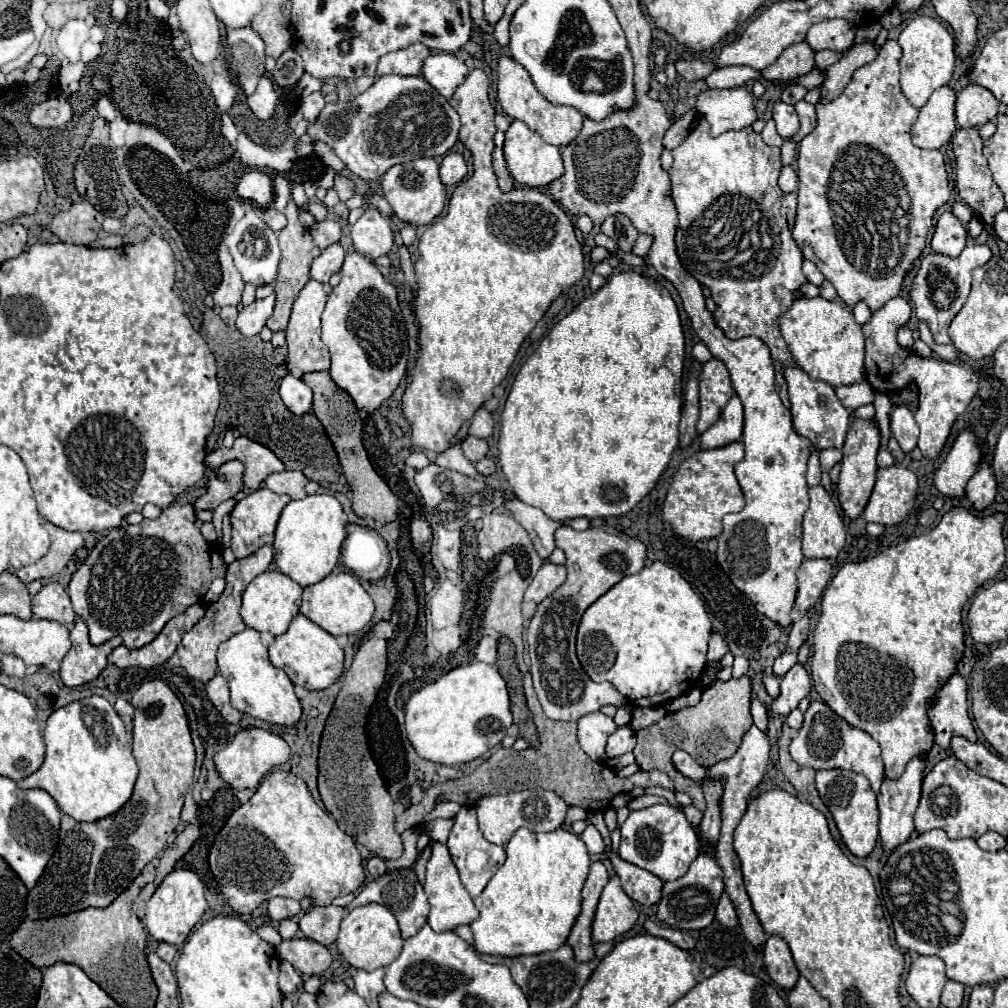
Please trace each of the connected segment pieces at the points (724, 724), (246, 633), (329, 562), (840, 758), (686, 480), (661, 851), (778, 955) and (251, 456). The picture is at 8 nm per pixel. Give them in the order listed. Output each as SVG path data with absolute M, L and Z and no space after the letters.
M742 676L738 680L732 678L728 682L712 684L710 688L704 690L702 700L700 700L698 706L686 708L682 712L666 714L654 726L648 726L648 728L642 728L642 730L636 732L636 738L638 738L638 744L634 748L636 764L644 772L648 772L648 770L666 772L672 778L674 788L680 790L680 792L686 792L692 798L692 804L698 810L704 812L706 810L706 800L704 800L702 790L696 790L696 784L690 782L690 780L674 780L674 766L672 766L670 758L676 750L688 752L700 764L716 764L720 760L730 758L738 750L738 746L742 744L744 734L752 726L750 700L752 700L752 686L750 686L748 676Z
M244 628L218 648L218 668L230 688L230 702L242 714L266 720L270 724L292 726L300 720L302 706L294 694L294 684L280 668L274 668L268 660L268 648L260 642L260 634L254 628Z
M312 494L302 500L292 500L286 504L286 508L280 514L280 520L276 524L276 536L274 536L274 562L280 572L290 576L294 582L298 582L302 588L320 582L326 578L332 568L338 564L340 546L346 538L346 514L340 506L340 502L332 494Z
M822 700L810 702L808 710L804 712L804 724L790 744L790 754L792 754L794 762L798 762L800 766L808 766L814 770L842 768L842 770L854 770L858 774L864 774L870 780L870 786L874 792L878 792L878 788L884 780L880 744L864 730L850 726L844 718L840 718Z
M734 442L714 450L700 450L686 458L662 506L662 518L686 540L710 540L722 532L722 516L744 508L744 494L734 476L734 464L744 458L744 444Z
M670 804L666 806L650 806L638 812L630 812L626 822L620 826L622 842L618 856L630 864L636 864L660 880L676 880L688 872L688 866L698 856L698 836L686 816Z
M770 936L766 940L766 944L762 948L762 958L764 958L770 978L778 986L782 986L784 990L790 990L796 984L800 972L792 960L788 944L780 936Z
M244 436L236 438L232 448L218 448L218 450L208 452L204 458L204 466L218 468L228 460L240 460L246 466L244 486L250 490L256 490L270 472L284 470L284 464L278 460L278 456L272 450Z

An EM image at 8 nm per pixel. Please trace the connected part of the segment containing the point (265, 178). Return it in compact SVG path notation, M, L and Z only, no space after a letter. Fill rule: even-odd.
M252 170L238 182L236 192L240 198L248 198L264 208L272 202L272 178L260 170Z

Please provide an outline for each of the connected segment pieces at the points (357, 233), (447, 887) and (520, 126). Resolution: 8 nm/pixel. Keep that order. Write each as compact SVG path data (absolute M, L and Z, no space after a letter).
M368 208L352 226L352 240L358 252L368 258L378 258L390 252L394 244L392 228L376 208Z
M434 844L432 848L432 856L428 862L428 870L426 870L426 882L424 882L424 890L428 894L428 902L430 902L430 916L428 916L428 924L434 928L434 932L444 932L444 930L454 930L460 924L472 924L480 914L470 898L470 894L466 892L466 888L462 886L460 878L458 878L458 870L452 864L450 852L444 844Z
M512 120L510 128L506 130L506 140L504 140L504 158L508 164L508 170L512 174L512 178L522 184L522 186L530 186L530 188L540 188L540 186L548 186L550 182L554 182L558 176L562 176L564 166L562 166L562 156L560 156L560 148L544 142L536 132L532 132L524 122L520 120Z

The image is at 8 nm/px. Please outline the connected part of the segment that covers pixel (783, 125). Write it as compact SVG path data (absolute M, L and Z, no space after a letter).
M782 100L774 102L772 118L776 120L776 128L778 128L778 134L782 138L792 138L798 134L800 124L798 124L798 114L796 114L792 104L786 104Z

